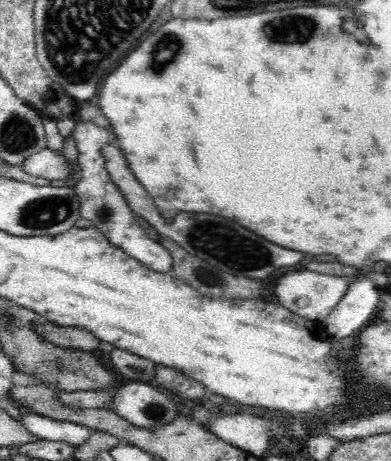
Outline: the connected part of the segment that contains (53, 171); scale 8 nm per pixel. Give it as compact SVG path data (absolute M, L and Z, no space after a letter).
M48 147L25 158L20 167L29 174L49 178L51 181L65 179L71 171L63 153Z

